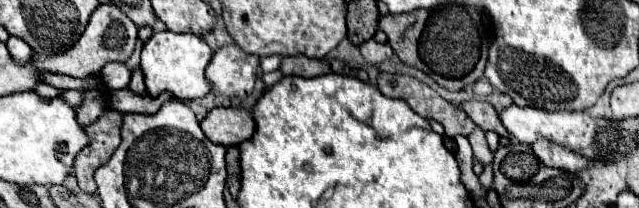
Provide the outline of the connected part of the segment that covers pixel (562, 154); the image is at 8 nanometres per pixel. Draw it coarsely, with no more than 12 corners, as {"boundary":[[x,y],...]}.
{"boundary":[[537,139],[531,149],[547,167],[579,173],[589,163],[577,151]]}

